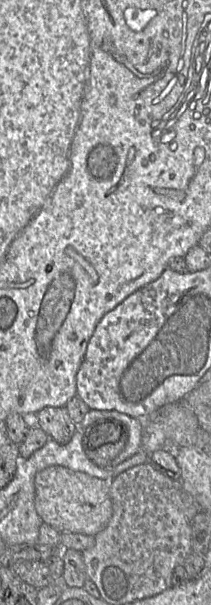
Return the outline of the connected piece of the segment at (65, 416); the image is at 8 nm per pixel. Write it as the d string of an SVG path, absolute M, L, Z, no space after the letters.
M44 407L37 413L39 427L61 445L67 444L74 432L76 424L70 418L67 409L63 407Z

